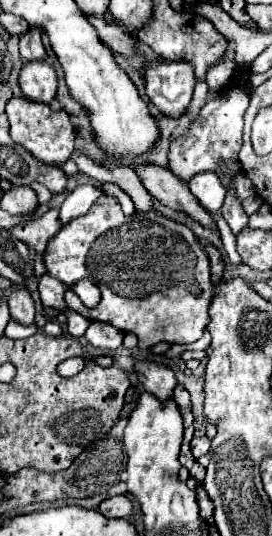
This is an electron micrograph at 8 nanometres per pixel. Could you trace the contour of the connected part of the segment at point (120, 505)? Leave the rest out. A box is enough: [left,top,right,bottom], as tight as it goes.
[100,495,132,517]

